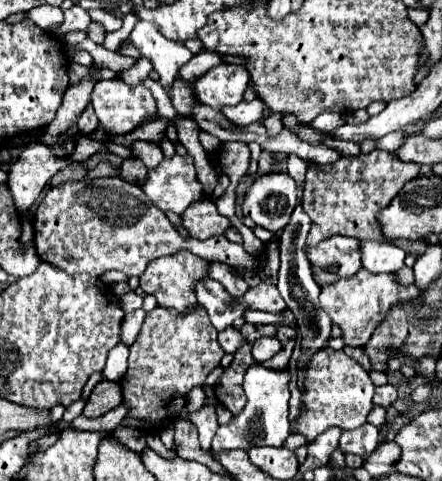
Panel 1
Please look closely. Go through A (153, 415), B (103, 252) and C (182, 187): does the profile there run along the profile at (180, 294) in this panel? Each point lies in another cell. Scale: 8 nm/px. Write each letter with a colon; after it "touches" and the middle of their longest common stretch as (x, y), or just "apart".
A: touches (173, 309)
B: touches (175, 252)
C: apart

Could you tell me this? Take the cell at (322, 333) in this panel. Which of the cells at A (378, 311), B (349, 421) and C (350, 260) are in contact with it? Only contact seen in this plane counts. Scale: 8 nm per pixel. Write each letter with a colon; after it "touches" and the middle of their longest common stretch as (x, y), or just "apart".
A: touches (322, 307)
B: touches (314, 355)
C: touches (310, 266)

